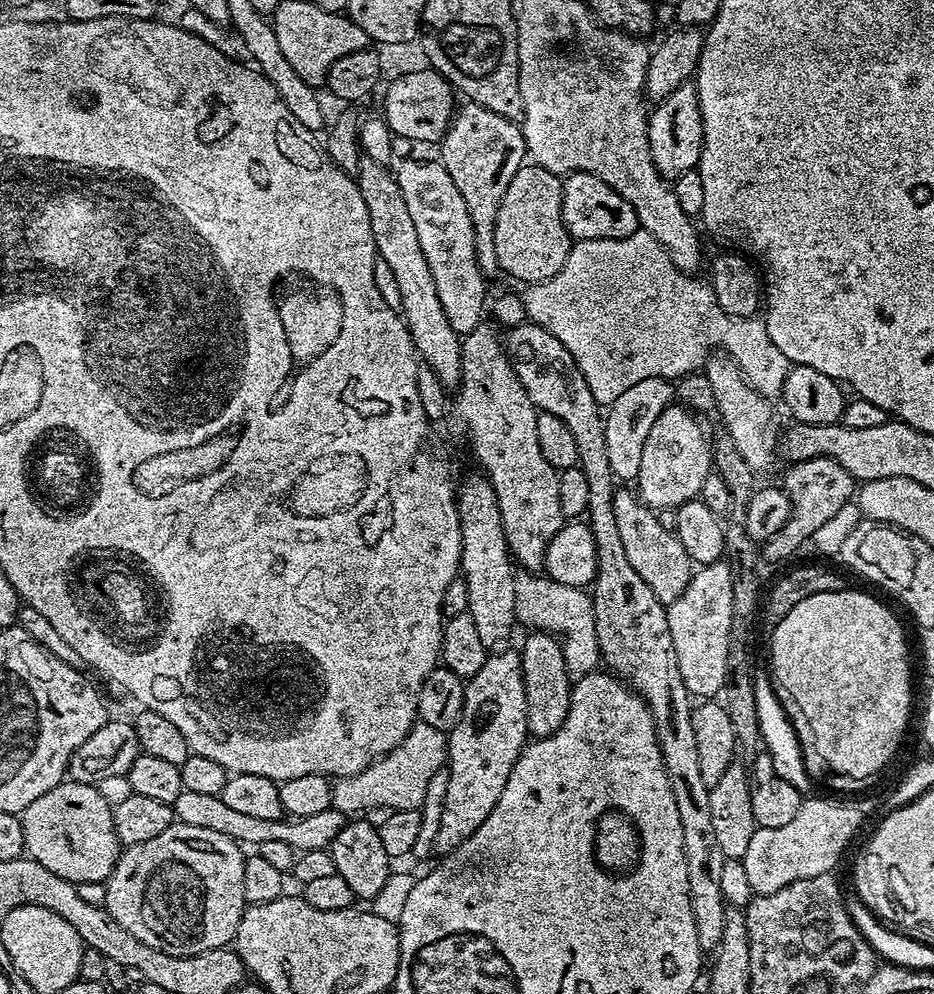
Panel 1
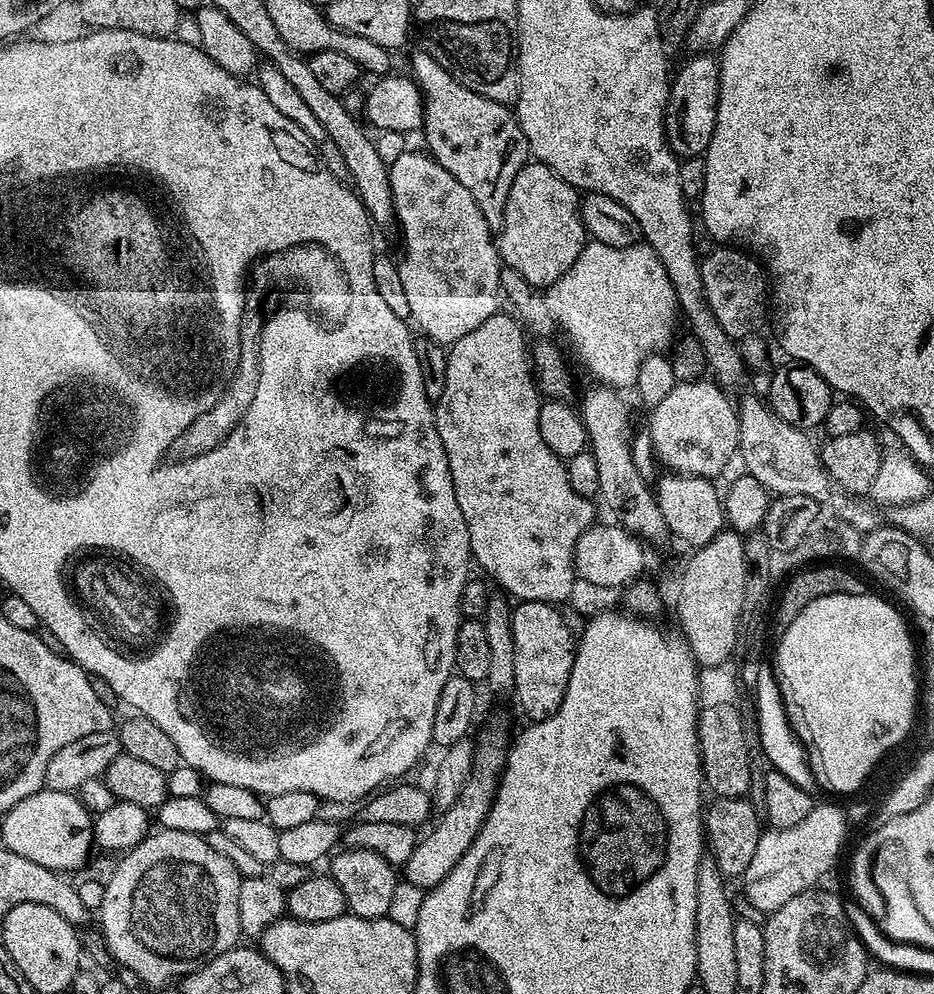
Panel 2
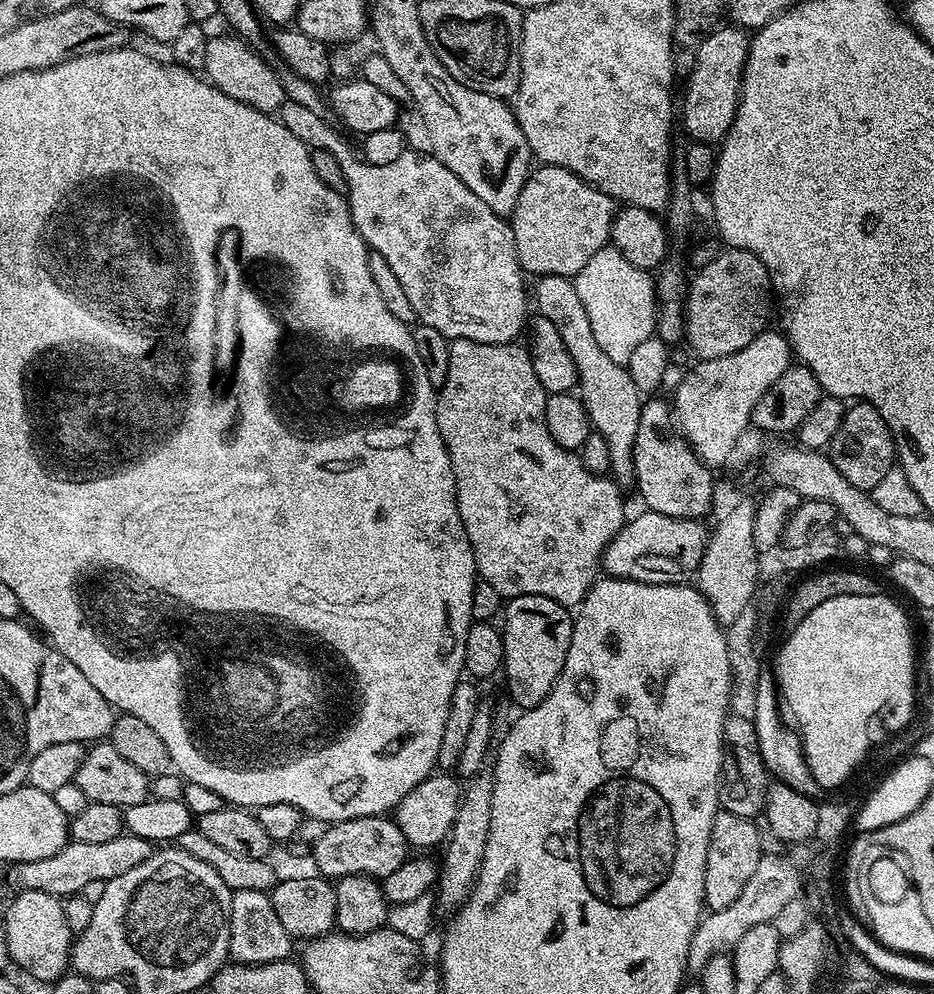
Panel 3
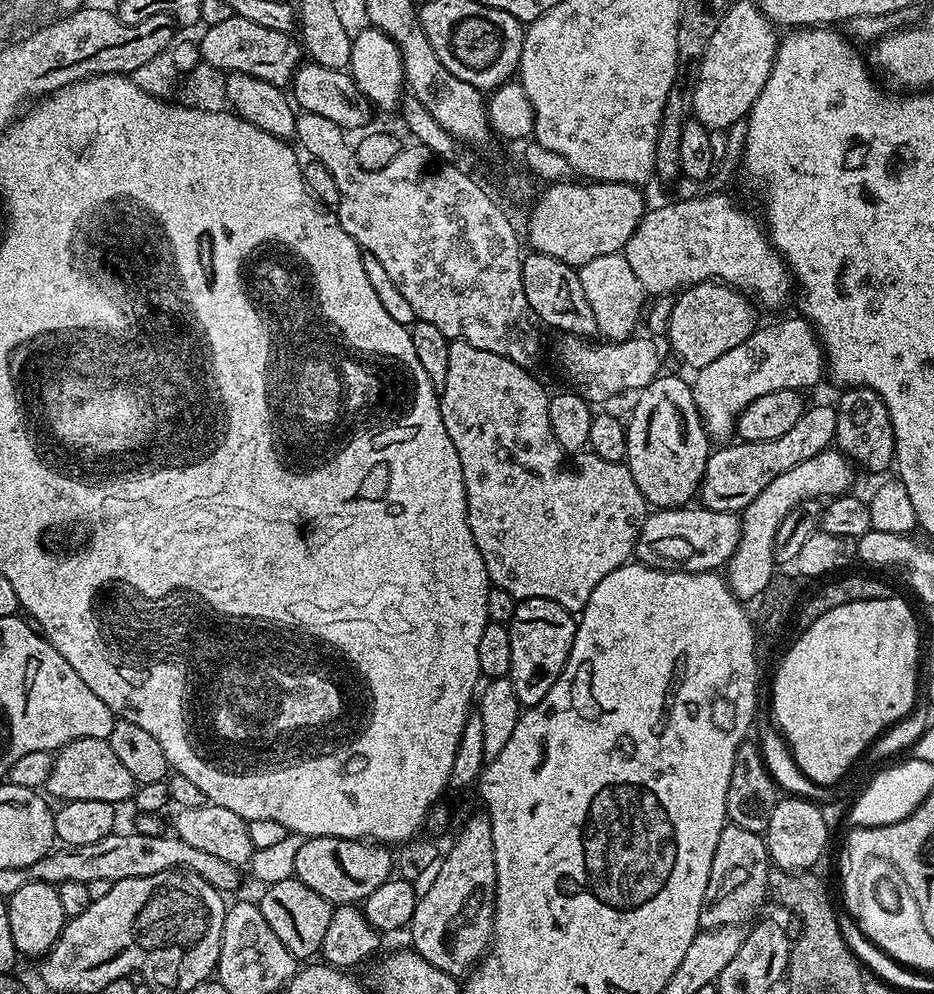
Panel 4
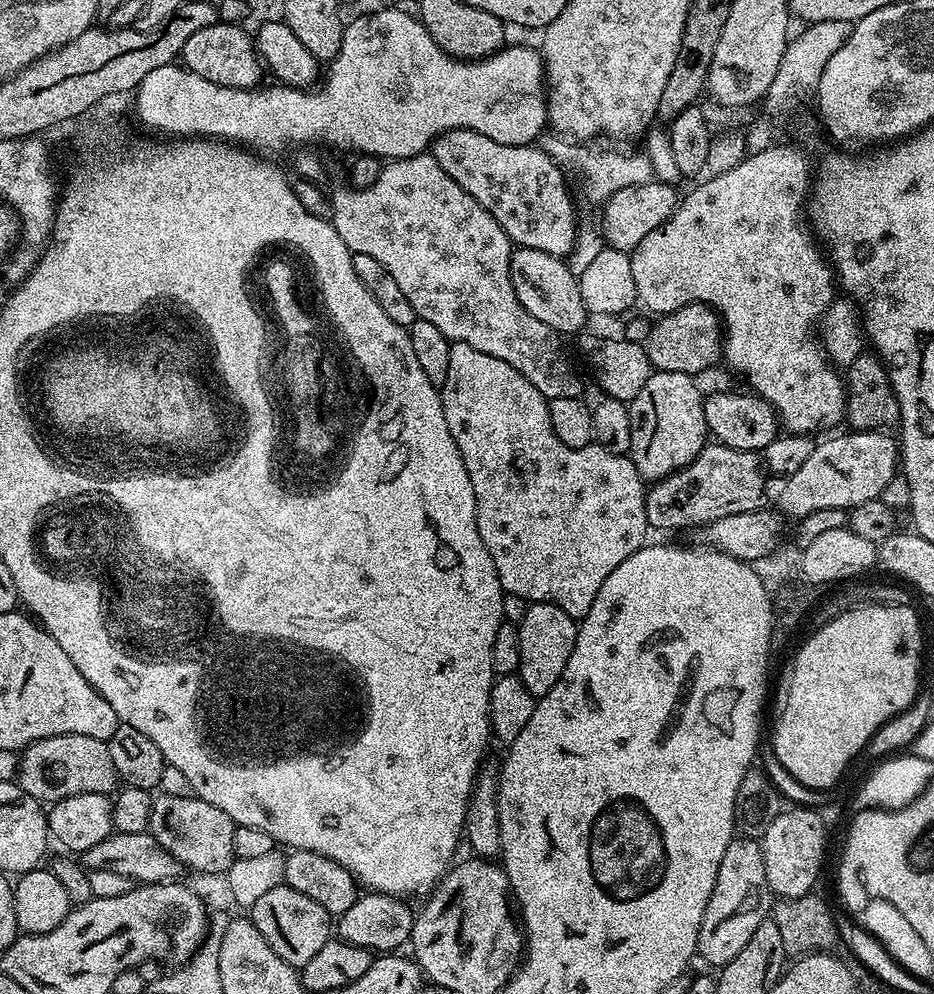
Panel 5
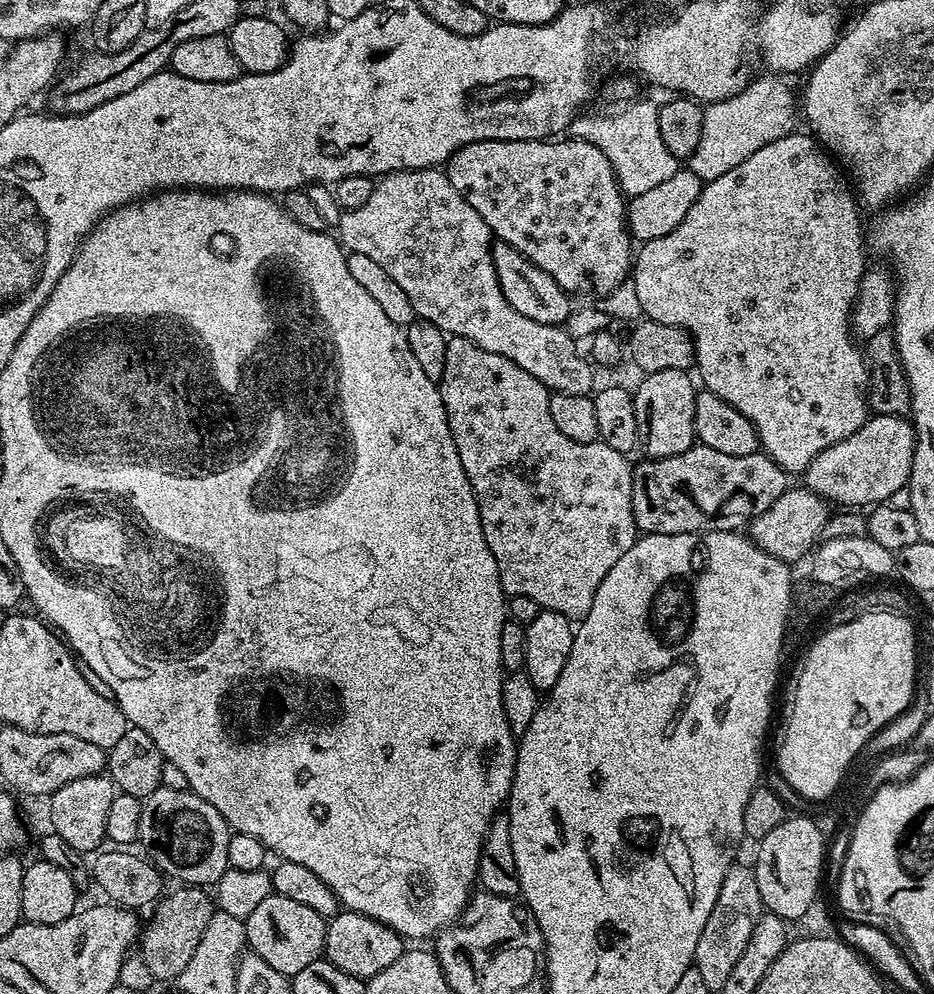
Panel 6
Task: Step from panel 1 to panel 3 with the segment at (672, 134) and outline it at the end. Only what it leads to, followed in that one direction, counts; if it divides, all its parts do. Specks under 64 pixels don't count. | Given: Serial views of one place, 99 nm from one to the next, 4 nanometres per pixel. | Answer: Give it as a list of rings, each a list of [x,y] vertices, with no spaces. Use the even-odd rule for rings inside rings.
[[[739,26],[717,27],[696,48],[692,73],[686,77],[684,88],[684,128],[693,141],[715,145],[730,130],[740,101],[740,78],[748,57],[750,36]]]

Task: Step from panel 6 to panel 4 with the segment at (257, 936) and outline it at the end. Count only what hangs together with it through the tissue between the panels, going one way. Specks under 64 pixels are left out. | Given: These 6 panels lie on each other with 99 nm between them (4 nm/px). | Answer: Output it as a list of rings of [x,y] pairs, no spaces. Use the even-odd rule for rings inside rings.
[[[291,878],[267,885],[259,893],[258,903],[270,930],[278,934],[282,946],[286,946],[286,950],[290,950],[290,954],[294,954],[297,961],[307,961],[319,953],[322,938],[326,938],[326,930],[330,927],[333,909],[333,905],[326,898],[322,898],[322,894],[314,894],[310,886]]]

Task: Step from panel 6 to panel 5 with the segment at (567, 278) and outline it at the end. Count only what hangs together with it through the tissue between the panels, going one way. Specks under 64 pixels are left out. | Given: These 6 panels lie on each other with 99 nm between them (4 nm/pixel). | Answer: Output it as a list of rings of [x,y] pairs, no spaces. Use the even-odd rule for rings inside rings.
[[[455,128],[443,132],[432,143],[430,155],[502,226],[513,245],[530,250],[546,250],[546,254],[567,257],[568,251],[576,244],[576,204],[572,201],[572,192],[568,189],[569,177],[557,166],[550,154],[542,154],[538,146],[519,144],[506,146],[502,142],[494,142],[494,138],[486,138],[486,134],[478,134],[469,128]]]

